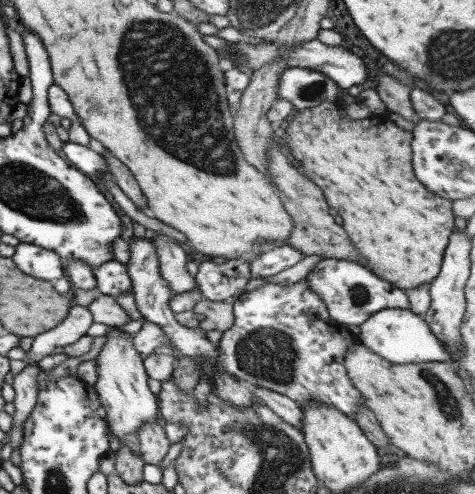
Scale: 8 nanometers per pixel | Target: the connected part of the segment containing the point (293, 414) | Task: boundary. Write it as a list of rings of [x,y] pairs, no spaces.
[[[258,385],[251,387],[257,398],[270,408],[270,410],[273,410],[280,418],[288,422],[288,424],[295,426],[297,429],[303,429],[301,428],[303,409],[300,408],[295,400]]]

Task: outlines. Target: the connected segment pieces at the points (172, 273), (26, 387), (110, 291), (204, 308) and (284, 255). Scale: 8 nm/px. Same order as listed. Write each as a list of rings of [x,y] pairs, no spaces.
[[[161,233],[152,239],[159,256],[161,277],[168,281],[173,296],[198,288],[195,277],[186,270],[188,254],[178,241]]]
[[[28,365],[24,370],[15,374],[13,387],[16,393],[13,405],[16,408],[13,416],[13,426],[11,432],[11,442],[6,446],[11,450],[19,448],[23,439],[23,424],[33,411],[38,400],[38,375],[40,367],[36,365]]]
[[[108,259],[93,270],[97,282],[97,290],[101,295],[120,296],[124,292],[133,292],[132,279],[127,271],[127,265],[117,260]]]
[[[202,298],[195,304],[193,311],[199,318],[199,330],[203,328],[206,331],[221,330],[224,332],[235,321],[232,301],[216,302]]]
[[[292,245],[274,247],[274,249],[260,253],[250,264],[251,276],[271,277],[281,270],[294,266],[300,262],[305,254]]]

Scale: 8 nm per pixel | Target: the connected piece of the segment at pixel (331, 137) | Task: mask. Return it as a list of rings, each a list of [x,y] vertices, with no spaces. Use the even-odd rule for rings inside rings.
[[[336,98],[334,102],[320,103],[296,113],[286,127],[286,148],[298,160],[304,176],[322,189],[328,206],[342,216],[342,226],[360,252],[359,258],[352,261],[370,268],[403,291],[430,284],[440,272],[450,235],[456,227],[452,200],[436,196],[416,178],[412,164],[412,132],[400,129],[386,115],[360,120],[345,118],[341,115],[344,103]]]

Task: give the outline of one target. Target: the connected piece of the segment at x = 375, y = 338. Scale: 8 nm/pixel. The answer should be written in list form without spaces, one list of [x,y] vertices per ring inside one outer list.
[[[387,308],[376,311],[360,325],[360,328],[361,333],[357,340],[391,363],[444,362],[452,359],[423,317],[414,314],[410,309]]]

